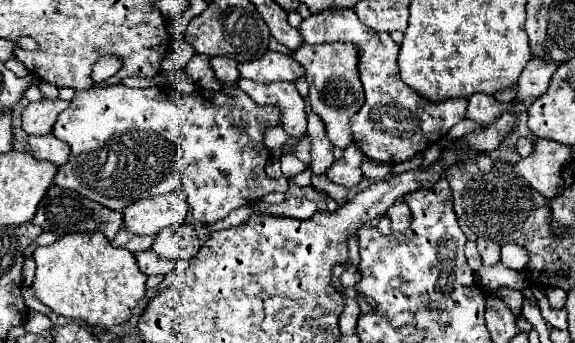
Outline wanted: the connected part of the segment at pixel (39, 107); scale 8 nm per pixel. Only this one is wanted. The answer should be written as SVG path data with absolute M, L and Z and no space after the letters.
M42 99L24 107L22 111L22 129L28 135L46 135L52 131L56 117L68 107L68 101L62 99Z

